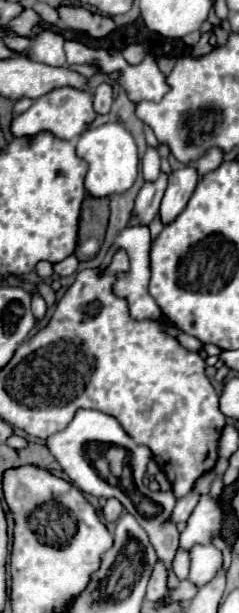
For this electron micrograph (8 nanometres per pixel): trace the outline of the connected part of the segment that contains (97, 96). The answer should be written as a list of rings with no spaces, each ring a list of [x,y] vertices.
[[[110,83],[98,85],[98,89],[94,91],[94,109],[96,109],[96,113],[110,113],[112,99],[114,99],[112,85]]]

